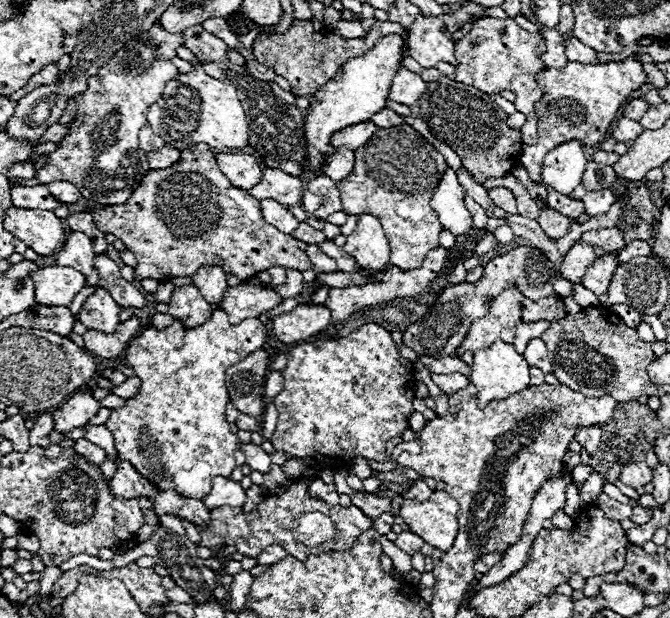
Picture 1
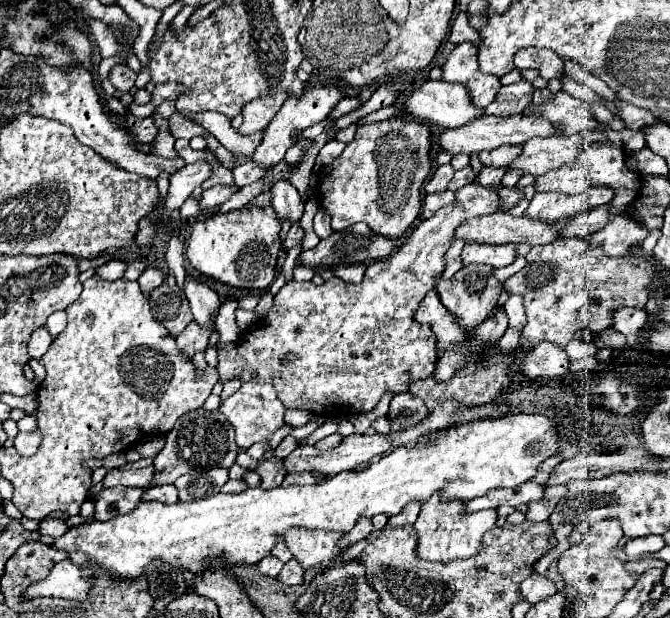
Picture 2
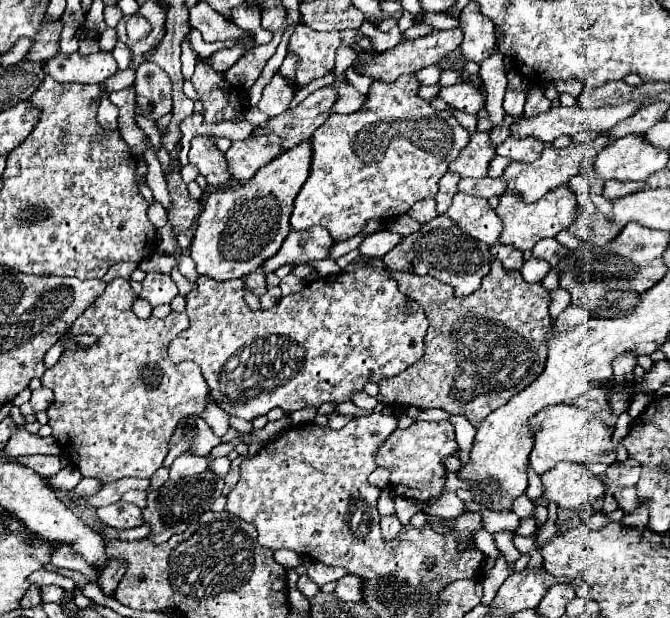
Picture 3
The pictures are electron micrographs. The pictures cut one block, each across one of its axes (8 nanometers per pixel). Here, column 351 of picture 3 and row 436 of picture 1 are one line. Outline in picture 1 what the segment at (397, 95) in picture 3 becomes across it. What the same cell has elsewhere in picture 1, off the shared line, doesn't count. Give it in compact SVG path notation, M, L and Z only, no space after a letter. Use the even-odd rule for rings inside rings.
M214 310L212 318L200 328L184 328L178 320L166 330L146 328L126 348L126 364L142 378L142 388L136 398L126 400L122 410L112 410L106 420L108 430L114 434L116 452L120 460L128 460L142 476L146 476L160 490L174 488L184 498L204 498L212 488L212 478L230 476L234 470L234 452L240 450L238 436L230 430L226 420L228 388L226 370L260 350L268 338L268 330L260 320L242 320L232 326L224 310Z

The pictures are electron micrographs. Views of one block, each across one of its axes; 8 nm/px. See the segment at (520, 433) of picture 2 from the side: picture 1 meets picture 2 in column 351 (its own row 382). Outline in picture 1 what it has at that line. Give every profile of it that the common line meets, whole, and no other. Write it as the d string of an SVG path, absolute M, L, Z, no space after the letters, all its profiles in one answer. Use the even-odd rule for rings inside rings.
M500 340L494 342L490 348L474 352L474 362L472 362L470 368L472 368L472 374L468 378L478 388L480 406L490 404L492 400L504 400L510 394L522 392L530 384L530 366L528 366L528 362L522 358L522 354L518 354L514 350L514 344L506 344L506 342L500 342Z

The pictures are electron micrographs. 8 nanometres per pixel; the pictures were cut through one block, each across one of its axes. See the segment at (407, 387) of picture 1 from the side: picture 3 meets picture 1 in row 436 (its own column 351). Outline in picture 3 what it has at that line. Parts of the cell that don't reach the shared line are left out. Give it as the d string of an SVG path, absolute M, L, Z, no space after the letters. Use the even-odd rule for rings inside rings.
M368 264L354 272L320 278L306 284L300 292L280 298L270 310L250 310L242 296L244 290L238 280L218 282L210 276L200 276L186 294L190 328L178 334L168 346L168 358L172 362L192 360L202 368L210 396L228 416L252 422L272 408L296 412L306 406L318 408L324 402L340 404L350 400L352 392L364 390L366 382L380 382L400 374L424 352L428 318L416 302L406 302L406 296L398 290L396 280L386 268Z

